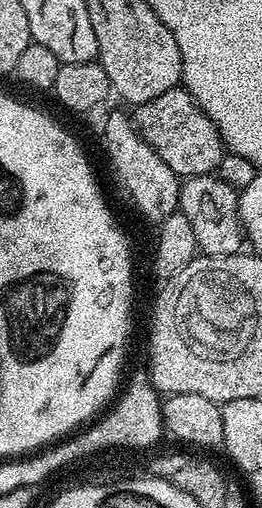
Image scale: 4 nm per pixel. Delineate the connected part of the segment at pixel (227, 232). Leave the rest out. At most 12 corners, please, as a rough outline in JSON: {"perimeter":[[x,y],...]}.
{"perimeter":[[216,173],[182,181],[179,212],[210,258],[242,253],[238,191]]}

